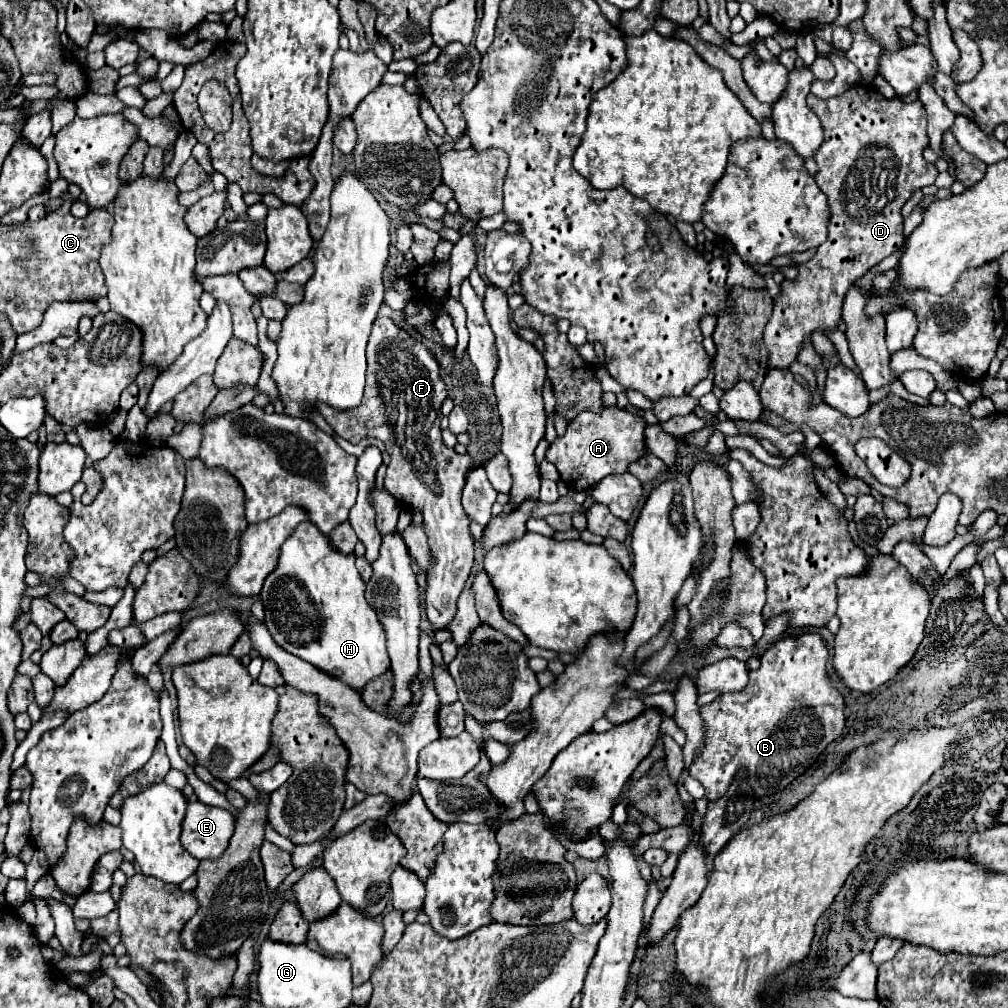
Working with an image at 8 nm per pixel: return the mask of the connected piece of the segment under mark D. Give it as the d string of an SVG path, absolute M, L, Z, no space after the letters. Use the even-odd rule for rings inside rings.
M852 85L846 93L832 99L818 99L812 93L808 95L810 109L818 115L824 127L824 145L816 151L814 159L818 163L818 175L814 177L822 193L830 203L830 235L822 247L816 249L816 255L796 265L798 277L794 281L784 279L780 283L780 293L774 297L774 309L770 321L764 329L764 343L770 355L770 367L786 369L798 355L802 343L810 337L814 329L836 329L842 315L842 301L846 291L852 287L854 279L862 277L870 267L880 263L884 257L904 245L904 229L900 209L912 197L914 191L932 185L938 171L932 163L926 163L922 149L928 145L926 137L926 109L920 101L904 103L900 99L884 99L870 85ZM892 155L896 161L896 179L892 185Z

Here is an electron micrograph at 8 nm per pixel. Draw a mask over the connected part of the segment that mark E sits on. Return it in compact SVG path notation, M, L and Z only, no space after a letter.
M202 801L190 803L182 823L182 847L198 861L218 859L230 843L234 825L236 821L226 809Z

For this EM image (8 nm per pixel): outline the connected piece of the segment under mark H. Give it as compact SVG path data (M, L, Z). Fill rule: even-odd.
M302 523L284 541L278 557L278 567L266 577L260 591L260 601L264 603L266 611L264 625L270 629L270 635L282 649L294 653L296 657L302 657L328 675L338 677L352 689L362 691L370 679L382 675L390 667L390 659L386 651L386 633L364 597L364 581L360 579L354 561L354 553L346 555L334 549L330 539L314 523Z

